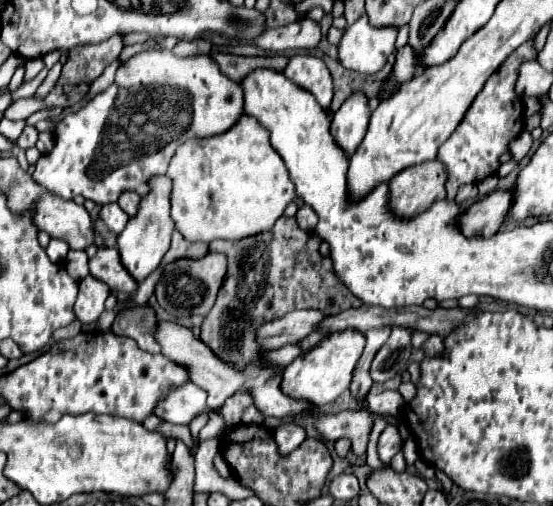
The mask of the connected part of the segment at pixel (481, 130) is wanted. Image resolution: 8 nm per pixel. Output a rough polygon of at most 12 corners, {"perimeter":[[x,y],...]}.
{"perimeter":[[518,47],[442,143],[448,201],[500,167],[524,127]]}

